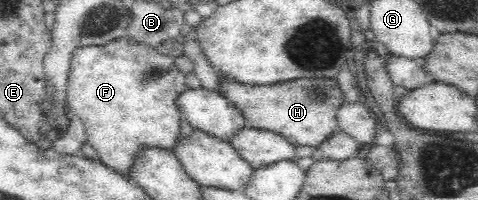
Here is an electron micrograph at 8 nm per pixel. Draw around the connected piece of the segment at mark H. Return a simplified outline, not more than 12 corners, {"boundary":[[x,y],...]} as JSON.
{"boundary":[[336,78],[264,86],[226,79],[220,94],[248,127],[294,146],[339,131]]}

